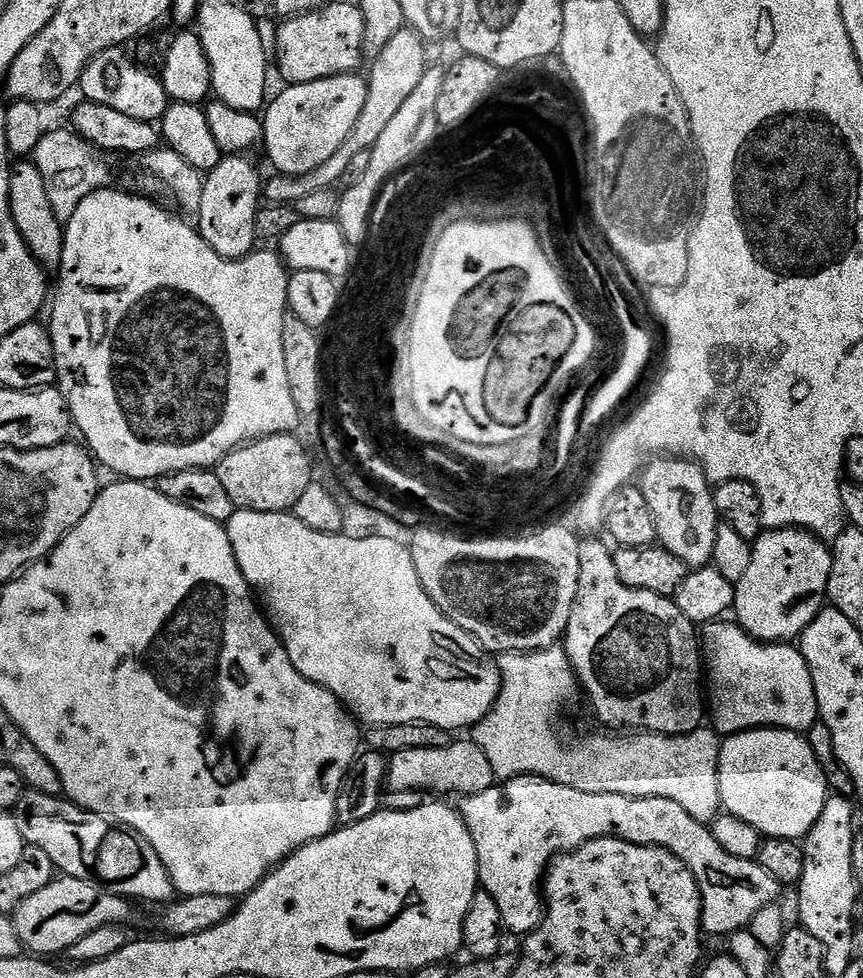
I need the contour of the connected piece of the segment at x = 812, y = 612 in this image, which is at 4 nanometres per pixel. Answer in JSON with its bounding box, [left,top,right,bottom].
[734,528,832,642]

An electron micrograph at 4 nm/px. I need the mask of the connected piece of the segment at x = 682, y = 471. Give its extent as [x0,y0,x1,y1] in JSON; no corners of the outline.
[638,458,718,569]

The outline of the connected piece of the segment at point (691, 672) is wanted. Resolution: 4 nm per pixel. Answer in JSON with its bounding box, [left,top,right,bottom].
[562,538,706,736]

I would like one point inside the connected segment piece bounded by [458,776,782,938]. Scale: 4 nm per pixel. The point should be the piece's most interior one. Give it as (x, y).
(520, 825)

